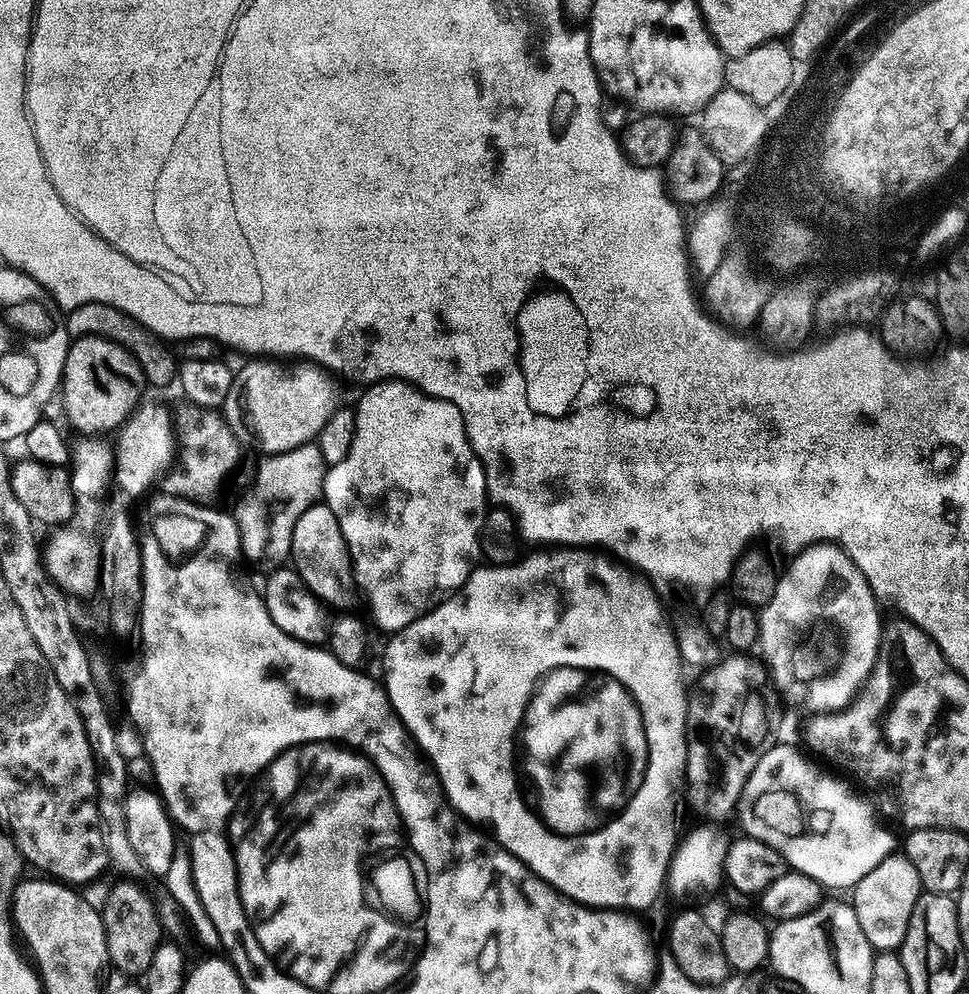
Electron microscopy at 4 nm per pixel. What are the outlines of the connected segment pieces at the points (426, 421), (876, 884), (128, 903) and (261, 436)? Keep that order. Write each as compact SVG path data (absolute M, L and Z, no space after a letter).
M378 380L367 385L368 388L360 396L360 401L354 404L356 413L356 429L354 442L350 442L350 450L342 462L331 465L324 473L323 503L328 505L334 518L338 518L338 526L342 526L344 541L348 552L352 555L354 580L368 598L372 606L372 616L384 634L400 632L410 622L425 616L429 610L436 607L445 596L464 583L465 577L472 571L474 565L481 559L480 526L486 515L486 468L474 454L468 441L466 426L462 422L462 414L454 402L439 400L436 396L428 396L415 384L407 380Z
M893 854L888 856L870 874L866 874L857 882L855 888L850 892L850 903L854 914L858 918L858 926L862 926L862 934L872 943L873 949L890 952L899 949L900 943L904 940L906 926L910 922L910 914L918 902L922 889L918 870L914 870L914 862L910 862L903 854Z
M120 882L108 892L102 903L106 946L111 967L125 972L125 977L136 978L148 969L154 954L162 943L162 929L154 900L151 900L136 882Z
M252 360L249 364L244 364L239 369L235 369L232 378L232 392L234 396L244 403L244 408L248 411L248 420L252 423L252 432L256 435L256 440L265 449L265 453L271 454L274 452L285 452L286 450L294 450L298 446L303 444L313 443L319 437L322 426L326 426L326 422L330 422L330 414L334 414L338 407L338 401L336 401L336 384L327 376L325 369L321 367L319 363L316 362L302 362L306 364L279 364L276 360Z

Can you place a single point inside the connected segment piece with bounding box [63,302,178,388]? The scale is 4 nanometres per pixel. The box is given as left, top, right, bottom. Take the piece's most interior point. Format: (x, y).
(159, 365)

